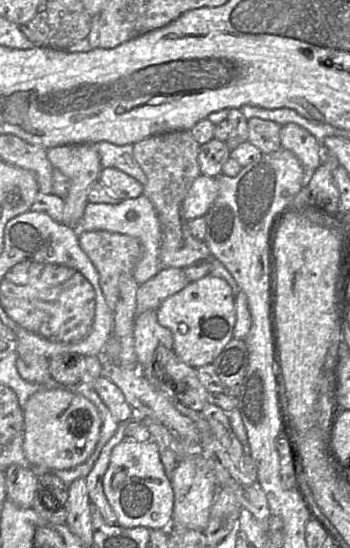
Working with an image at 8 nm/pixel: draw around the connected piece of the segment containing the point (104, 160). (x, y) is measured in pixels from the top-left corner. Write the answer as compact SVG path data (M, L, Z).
M101 141L97 146L102 168L116 168L130 175L143 186L147 183L147 177L134 158L132 145L115 145Z

